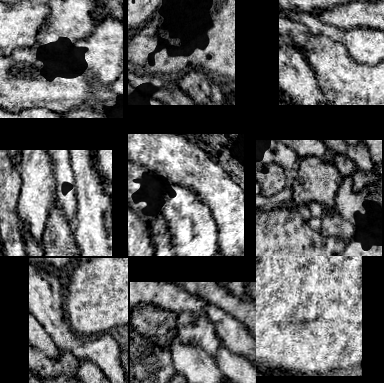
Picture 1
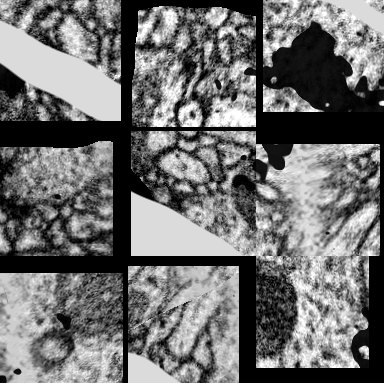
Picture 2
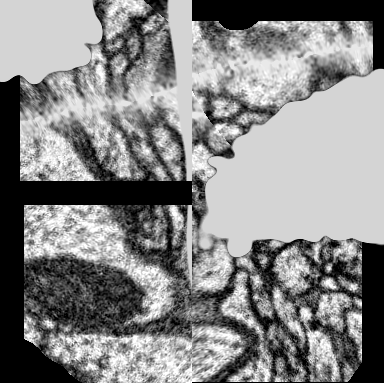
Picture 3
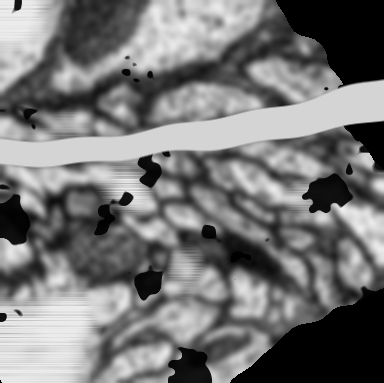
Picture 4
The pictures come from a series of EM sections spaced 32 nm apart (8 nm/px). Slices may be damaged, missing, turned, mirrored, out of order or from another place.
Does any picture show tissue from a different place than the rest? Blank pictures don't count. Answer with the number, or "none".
2

